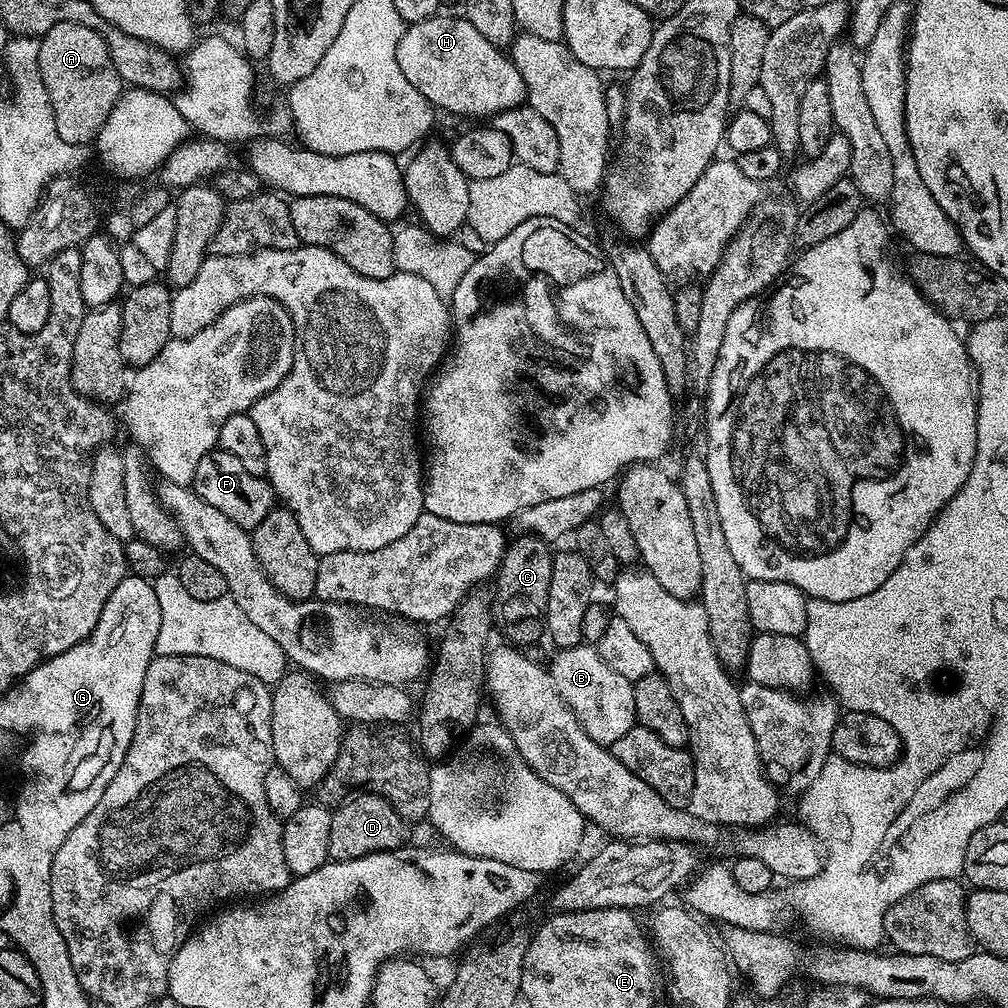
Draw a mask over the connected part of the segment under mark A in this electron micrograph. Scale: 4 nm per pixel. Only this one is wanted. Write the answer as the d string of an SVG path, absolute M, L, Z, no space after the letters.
M58 22L39 41L40 73L46 94L50 94L58 135L62 142L91 145L122 95L122 81L114 70L110 50L94 29L78 22Z

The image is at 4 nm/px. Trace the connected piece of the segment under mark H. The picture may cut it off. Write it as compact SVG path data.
M437 14L428 20L407 25L398 42L396 57L402 74L419 90L433 109L453 112L456 116L485 116L491 118L502 110L519 108L525 103L522 76L512 64L511 59L501 49L496 48L463 15L444 16Z

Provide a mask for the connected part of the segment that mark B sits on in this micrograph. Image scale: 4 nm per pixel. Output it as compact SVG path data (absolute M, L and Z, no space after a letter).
M581 642L573 648L561 648L555 654L557 656L550 663L554 686L558 686L558 694L562 694L566 706L574 710L578 722L594 742L610 746L618 742L626 730L637 727L633 681L610 670L593 645Z

